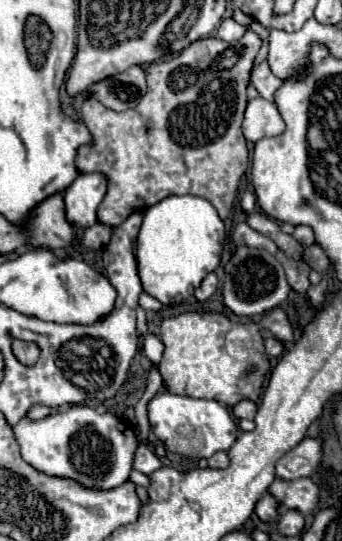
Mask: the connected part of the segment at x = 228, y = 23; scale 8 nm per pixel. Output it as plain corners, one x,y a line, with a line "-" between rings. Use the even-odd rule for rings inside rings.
224,18
222,24
218,26
216,34
218,34
218,38
222,38
226,42
232,42
232,40
240,40
246,30
248,30
248,26
238,24
234,18

